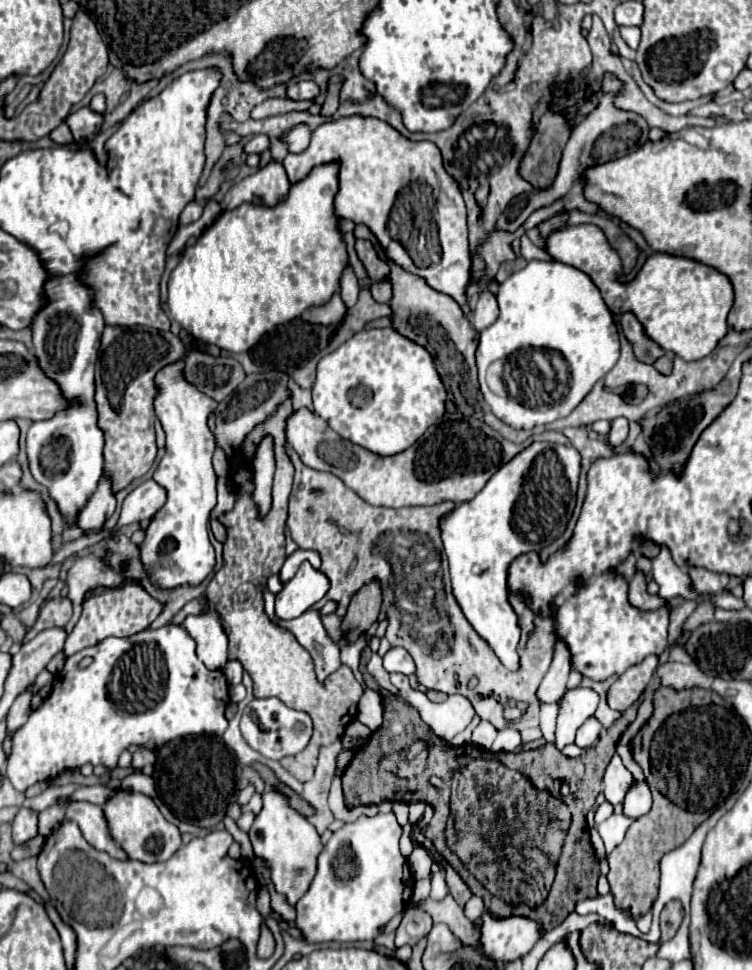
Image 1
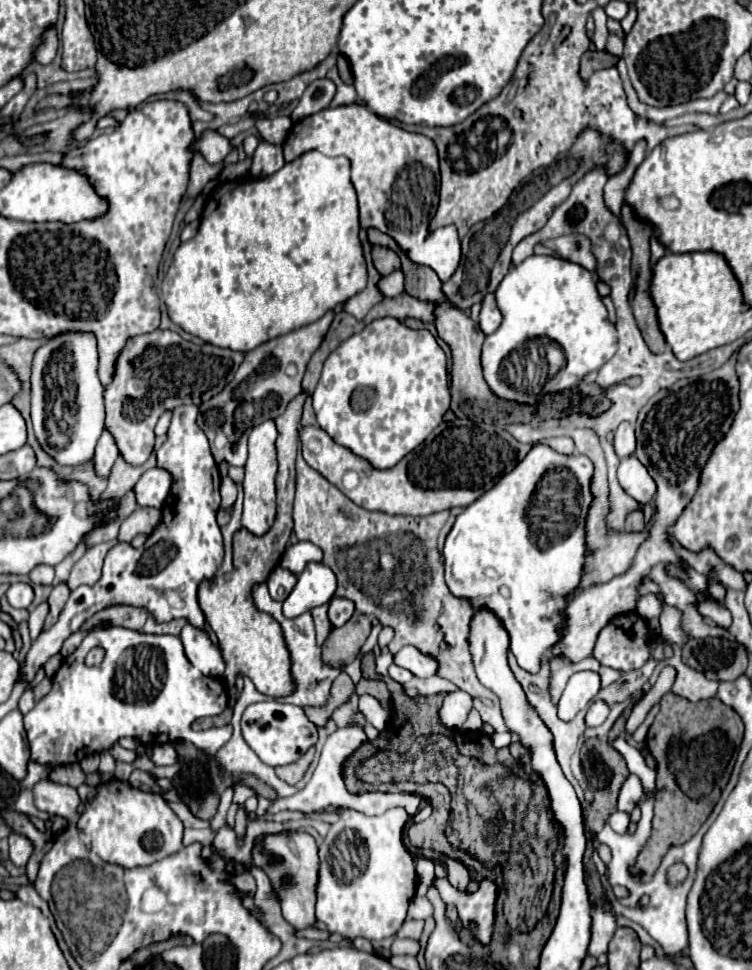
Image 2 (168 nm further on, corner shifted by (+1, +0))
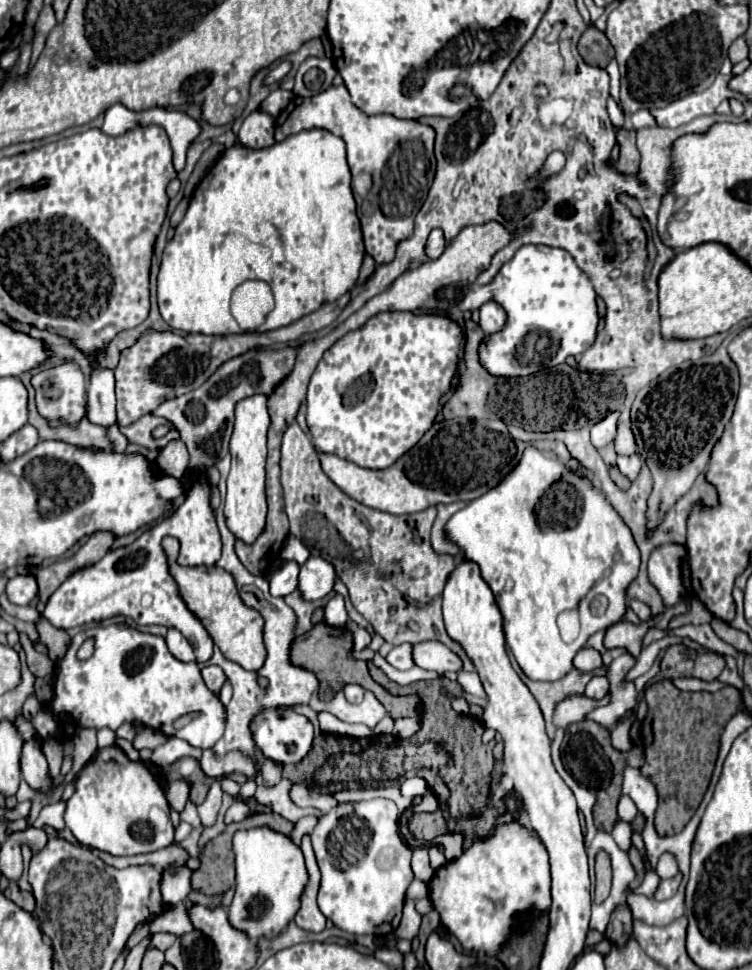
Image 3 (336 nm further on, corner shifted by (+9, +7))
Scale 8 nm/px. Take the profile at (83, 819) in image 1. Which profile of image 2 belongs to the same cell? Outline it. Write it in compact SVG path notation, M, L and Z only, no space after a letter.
M40 780L34 788L34 800L36 806L50 816L62 816L70 824L76 824L80 818L78 806L80 806L80 796L72 786L62 786L54 784L50 780Z

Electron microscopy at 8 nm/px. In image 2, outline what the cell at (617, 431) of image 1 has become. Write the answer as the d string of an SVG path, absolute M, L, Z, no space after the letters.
M622 422L616 432L614 432L614 450L618 458L626 458L634 454L636 448L636 436L634 436L634 428L630 422Z

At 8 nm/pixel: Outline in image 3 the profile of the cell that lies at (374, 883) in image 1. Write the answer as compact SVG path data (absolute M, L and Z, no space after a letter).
M370 799L340 803L318 819L310 835L322 871L318 907L338 929L386 937L400 925L404 893L414 873L410 869L412 849L400 837L398 817L400 811L394 801Z

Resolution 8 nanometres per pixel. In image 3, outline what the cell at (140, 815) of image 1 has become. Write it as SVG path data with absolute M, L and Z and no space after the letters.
M118 745L98 749L74 779L74 795L66 801L64 821L72 835L86 845L102 849L110 855L138 855L164 849L174 843L174 827L170 821L170 807L164 797L162 779L156 777L144 761L132 761Z

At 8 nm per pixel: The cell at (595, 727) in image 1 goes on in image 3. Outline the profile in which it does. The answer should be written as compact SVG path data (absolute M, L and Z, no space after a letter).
M594 675L594 677L590 679L590 683L586 685L584 695L590 697L590 699L604 699L604 697L608 695L608 689L610 689L608 677L604 677L604 675Z

